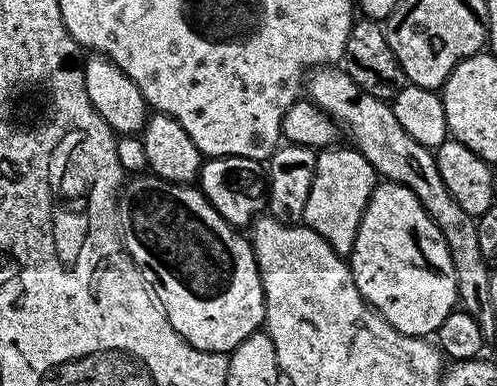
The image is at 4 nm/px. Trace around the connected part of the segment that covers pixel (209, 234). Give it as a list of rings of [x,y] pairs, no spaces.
[[[150,173],[128,178],[117,200],[117,222],[123,246],[131,254],[141,277],[150,287],[155,302],[167,314],[169,325],[198,351],[229,353],[245,337],[260,330],[265,323],[263,286],[257,269],[255,251],[246,234],[229,226],[225,217],[209,205],[195,185],[167,183]]]

